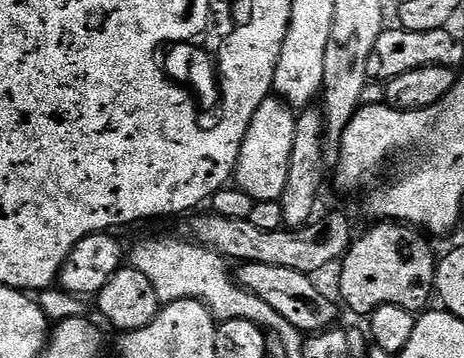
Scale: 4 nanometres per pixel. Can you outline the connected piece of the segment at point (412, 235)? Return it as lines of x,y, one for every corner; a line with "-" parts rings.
378,222
375,228
359,235
350,245
345,256
340,261
338,272
338,292
342,295
341,303
347,309
355,311
363,318
380,306
400,306
404,310
418,314
431,307
430,299
435,299
434,270
436,255
430,249
431,241
419,229
401,222

